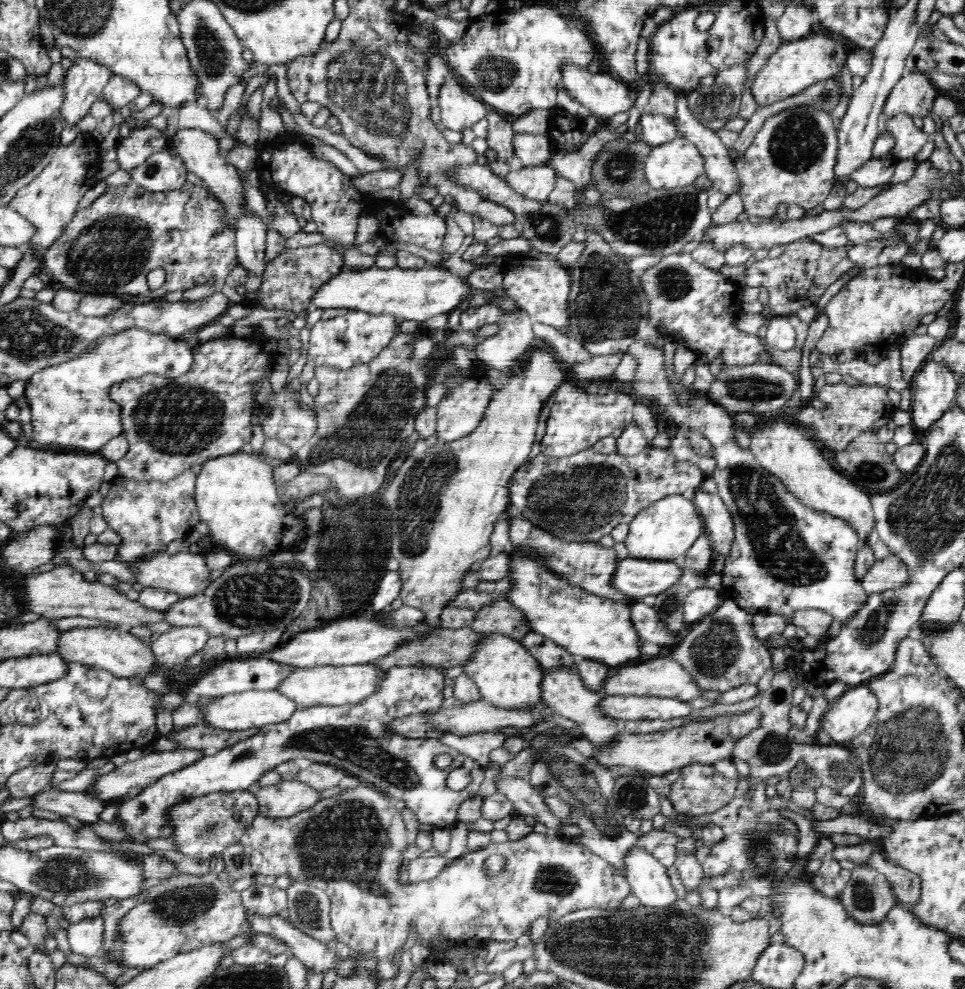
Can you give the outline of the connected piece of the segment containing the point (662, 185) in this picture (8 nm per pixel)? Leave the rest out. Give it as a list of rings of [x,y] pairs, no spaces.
[[[680,137],[652,147],[644,166],[648,186],[655,190],[691,186],[706,173],[699,149]]]

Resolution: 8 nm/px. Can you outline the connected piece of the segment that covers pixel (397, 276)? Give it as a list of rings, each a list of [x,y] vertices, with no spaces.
[[[372,266],[364,271],[350,271],[342,269],[330,281],[326,281],[318,292],[310,300],[311,308],[347,308],[348,310],[362,311],[370,314],[391,314],[394,317],[402,317],[405,321],[415,320],[425,322],[432,316],[438,314],[449,315],[459,304],[470,298],[473,288],[466,283],[466,278],[457,278],[446,269],[425,266],[416,270],[402,270],[402,268],[392,268],[384,270]]]

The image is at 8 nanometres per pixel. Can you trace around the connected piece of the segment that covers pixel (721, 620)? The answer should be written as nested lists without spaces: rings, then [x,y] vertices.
[[[726,599],[713,614],[691,625],[681,636],[680,642],[669,653],[697,682],[704,691],[726,692],[743,684],[758,684],[766,670],[771,668],[771,648],[755,636],[753,616],[745,612],[734,599]]]

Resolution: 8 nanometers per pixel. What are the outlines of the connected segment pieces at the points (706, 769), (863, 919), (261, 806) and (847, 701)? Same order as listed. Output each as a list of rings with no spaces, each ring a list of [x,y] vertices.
[[[690,764],[681,768],[680,776],[671,784],[670,799],[678,814],[712,813],[730,802],[738,785],[718,773],[714,765]]]
[[[859,863],[851,870],[849,879],[838,897],[850,917],[858,924],[885,921],[888,911],[898,904],[898,900],[884,873],[870,864]]]
[[[281,780],[277,784],[262,786],[256,792],[258,814],[268,818],[288,818],[312,808],[320,800],[320,791],[308,784],[293,780]]]
[[[866,684],[847,688],[829,703],[829,709],[821,718],[821,730],[828,733],[832,744],[851,742],[870,726],[878,710],[876,695]]]

